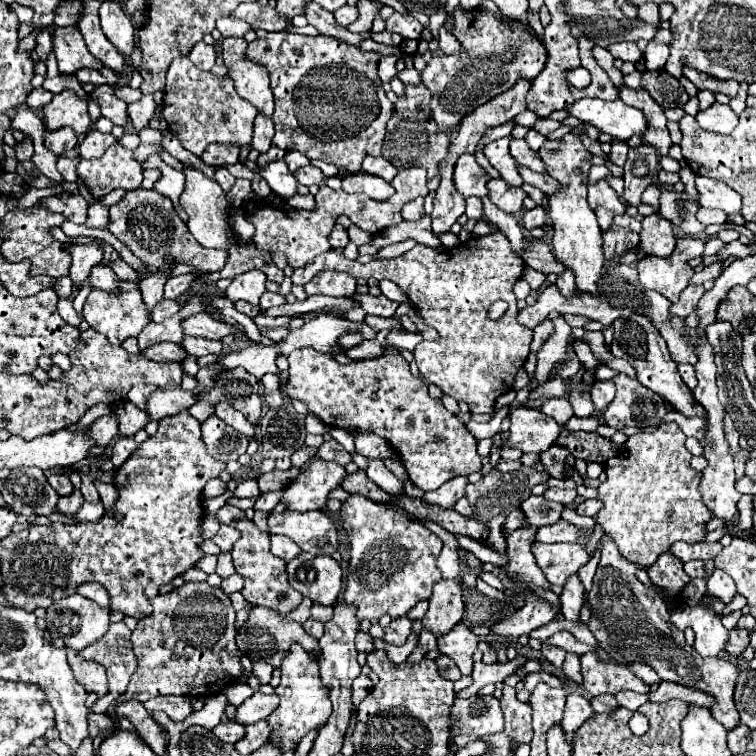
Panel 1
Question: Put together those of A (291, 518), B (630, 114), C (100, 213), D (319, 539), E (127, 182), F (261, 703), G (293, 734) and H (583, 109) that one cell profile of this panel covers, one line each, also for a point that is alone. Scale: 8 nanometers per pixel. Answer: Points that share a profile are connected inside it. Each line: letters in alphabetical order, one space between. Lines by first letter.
A D
B H
C
E
F
G

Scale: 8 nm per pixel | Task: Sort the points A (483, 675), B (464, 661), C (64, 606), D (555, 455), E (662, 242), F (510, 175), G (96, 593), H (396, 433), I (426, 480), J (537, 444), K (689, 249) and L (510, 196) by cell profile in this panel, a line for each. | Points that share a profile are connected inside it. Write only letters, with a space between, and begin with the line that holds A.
A
B
C
D
E
F
G
H I
J
K
L

